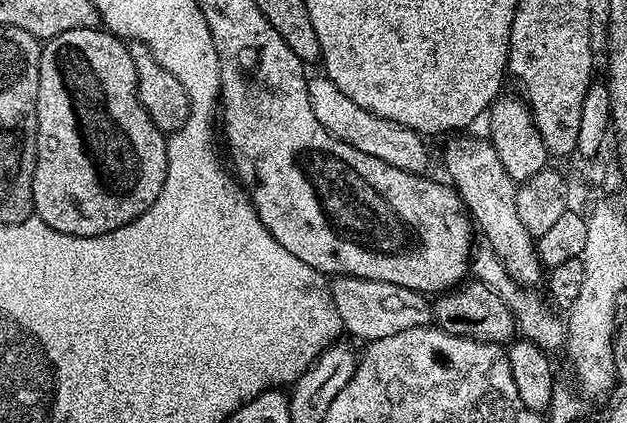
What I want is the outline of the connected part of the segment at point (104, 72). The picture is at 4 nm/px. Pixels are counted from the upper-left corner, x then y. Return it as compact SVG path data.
M99 27L64 31L42 45L40 83L38 84L38 154L32 179L32 199L34 200L34 213L41 221L48 223L48 227L52 227L64 235L95 237L104 235L108 231L116 231L116 227L124 227L128 223L132 223L140 214L148 211L148 207L152 207L152 203L156 203L156 199L164 187L167 140L167 134L158 129L138 98L136 67L133 66L132 55L125 40L119 39L115 34Z

